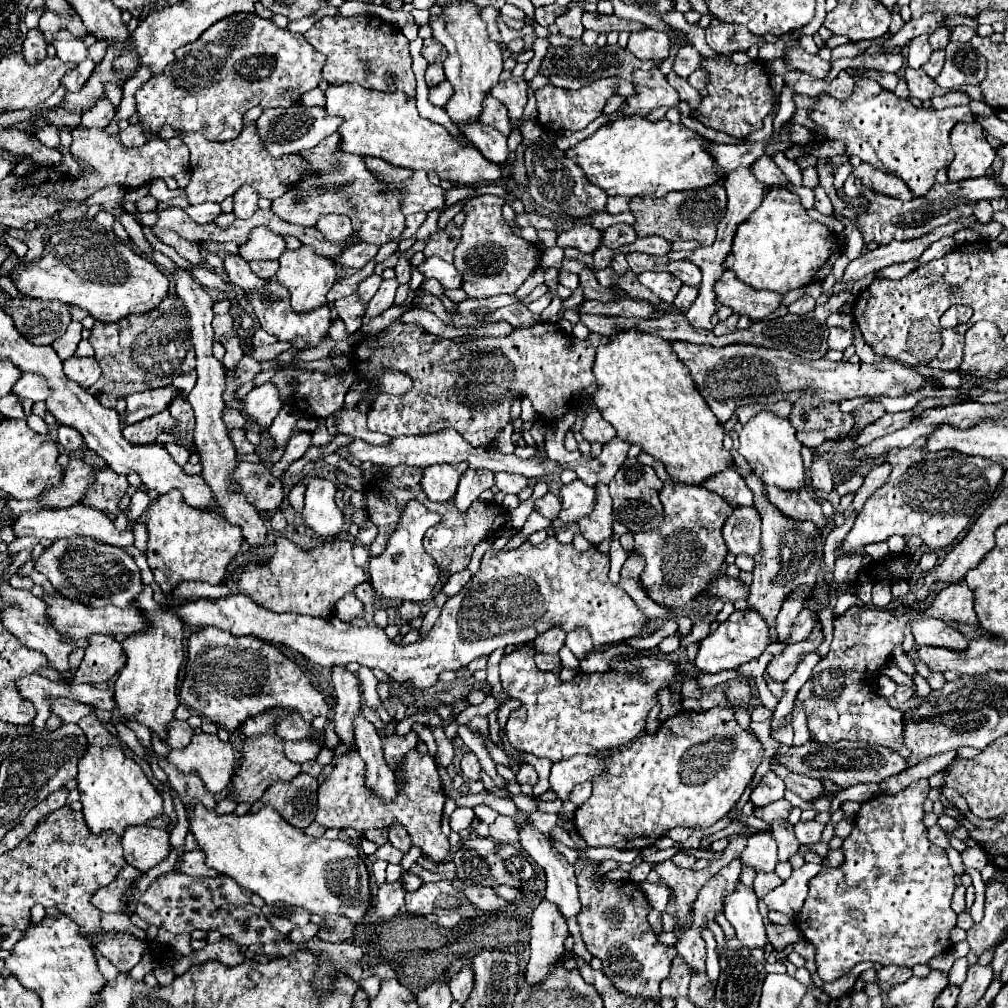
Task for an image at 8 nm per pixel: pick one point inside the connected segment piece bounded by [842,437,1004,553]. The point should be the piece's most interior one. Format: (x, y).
(934, 495)

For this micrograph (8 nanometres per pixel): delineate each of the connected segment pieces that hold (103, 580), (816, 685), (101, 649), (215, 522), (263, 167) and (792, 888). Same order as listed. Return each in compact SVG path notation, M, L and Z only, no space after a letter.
M60 539L36 559L36 571L48 577L48 581L62 595L80 599L88 607L128 607L132 599L142 591L140 569L134 559L112 545L100 545L92 539Z
M852 605L842 617L834 621L834 639L830 653L822 663L818 663L796 695L796 703L804 709L810 733L816 735L820 743L836 743L842 739L848 741L866 741L890 747L900 753L904 759L910 757L910 751L902 743L902 711L892 709L888 701L874 693L872 679L878 677L878 665L886 665L890 653L896 645L902 643L904 627L914 619L914 611L906 613L908 605L900 605L894 611L888 609L860 609Z
M92 635L82 665L74 675L74 683L106 683L126 663L122 645L110 635Z
M178 491L160 495L146 511L148 525L148 565L154 573L154 581L164 593L172 593L182 581L206 581L220 583L226 575L226 563L230 563L244 541L240 527L230 525L210 511L194 511L182 503Z
M256 121L246 123L242 127L242 133L226 143L216 143L208 141L202 133L180 133L182 141L190 149L190 169L192 169L192 179L186 187L186 195L190 205L200 205L200 203L222 203L226 197L232 197L242 185L254 187L254 191L260 197L266 199L276 199L296 187L306 175L324 175L326 171L332 171L336 165L336 153L340 149L340 133L334 133L326 137L318 147L302 153L288 153L282 157L272 157L264 143L258 137L258 127Z
M804 863L800 869L792 871L792 875L784 881L784 887L770 891L762 901L772 911L796 915L802 909L804 899L808 895L808 881L814 875L818 875L822 869L824 869L824 865Z

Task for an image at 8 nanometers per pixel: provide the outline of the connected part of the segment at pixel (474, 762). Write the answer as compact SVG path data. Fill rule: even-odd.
M468 751L468 753L464 753L464 757L462 757L462 761L460 761L460 769L462 769L462 773L464 775L468 775L470 779L480 779L478 777L478 773L480 773L480 763L478 763L478 759L476 759L476 755L472 753L472 751Z

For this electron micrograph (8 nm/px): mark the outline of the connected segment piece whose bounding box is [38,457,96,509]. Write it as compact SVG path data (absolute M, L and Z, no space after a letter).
M70 459L68 467L64 469L62 483L58 487L48 487L40 497L38 503L44 509L60 509L60 507L72 507L74 503L82 501L86 495L86 485L90 483L90 475L94 475L96 469L88 467L82 459Z

